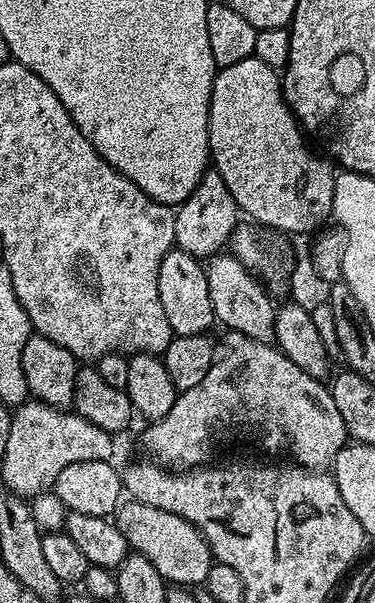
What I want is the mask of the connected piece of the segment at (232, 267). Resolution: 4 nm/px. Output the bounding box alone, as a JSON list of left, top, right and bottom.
[205,251,278,345]

